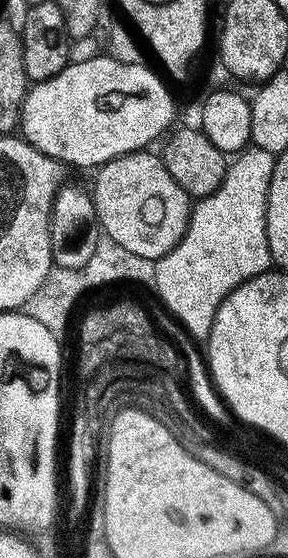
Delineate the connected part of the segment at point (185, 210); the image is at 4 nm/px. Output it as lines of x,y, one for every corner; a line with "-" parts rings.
158,154
122,155
103,172
101,215
111,226
114,238
140,260
158,261
177,253
195,228
197,200
169,173

